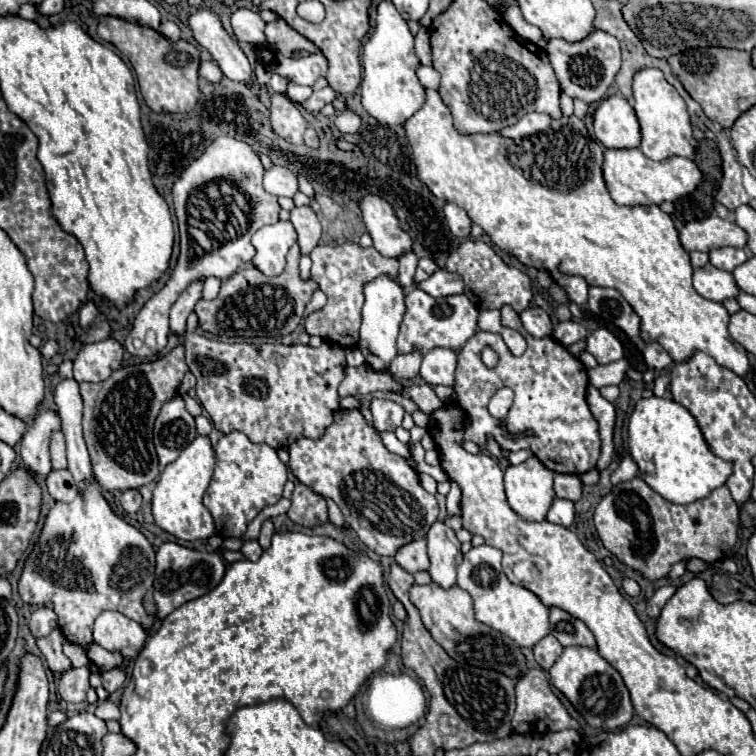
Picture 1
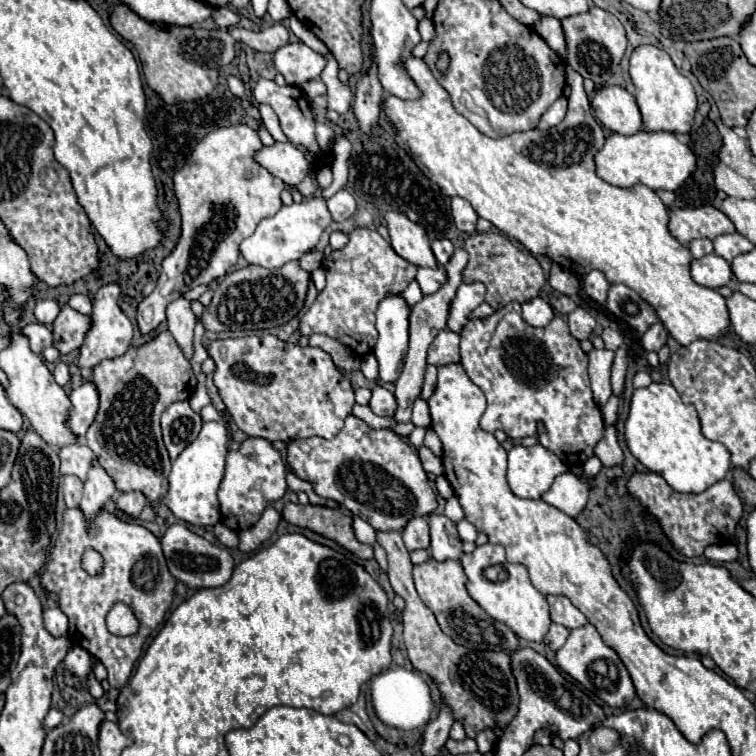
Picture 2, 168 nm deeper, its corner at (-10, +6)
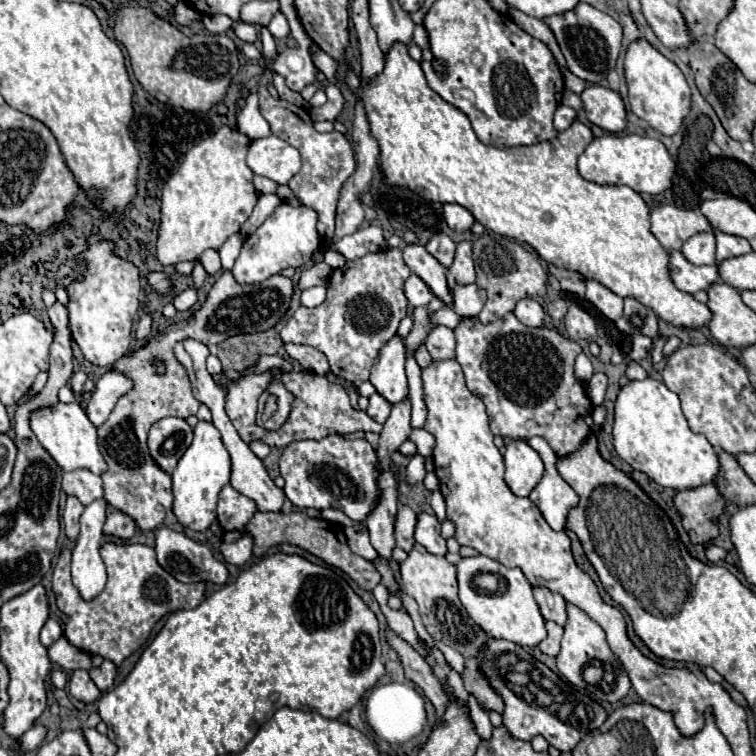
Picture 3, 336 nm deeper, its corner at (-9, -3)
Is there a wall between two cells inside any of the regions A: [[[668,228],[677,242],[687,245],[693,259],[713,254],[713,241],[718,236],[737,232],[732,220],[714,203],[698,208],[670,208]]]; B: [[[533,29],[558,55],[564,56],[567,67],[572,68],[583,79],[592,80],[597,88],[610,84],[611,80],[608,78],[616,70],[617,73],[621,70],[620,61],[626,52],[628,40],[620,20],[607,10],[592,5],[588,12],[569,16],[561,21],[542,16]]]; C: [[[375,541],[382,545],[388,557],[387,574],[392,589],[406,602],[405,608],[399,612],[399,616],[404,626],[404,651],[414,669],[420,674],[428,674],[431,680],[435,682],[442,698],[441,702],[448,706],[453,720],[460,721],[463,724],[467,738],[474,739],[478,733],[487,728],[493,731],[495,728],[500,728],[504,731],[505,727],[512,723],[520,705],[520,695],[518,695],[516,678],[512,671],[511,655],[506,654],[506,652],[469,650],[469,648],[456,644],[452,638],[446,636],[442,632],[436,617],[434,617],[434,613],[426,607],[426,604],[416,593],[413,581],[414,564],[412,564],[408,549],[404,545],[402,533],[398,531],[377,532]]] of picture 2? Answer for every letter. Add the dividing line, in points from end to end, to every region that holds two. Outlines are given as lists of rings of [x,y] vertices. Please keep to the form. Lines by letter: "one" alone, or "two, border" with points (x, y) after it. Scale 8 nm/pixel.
A: two, border (713, 240), (707, 237), (697, 237), (688, 245)
B: two, border (561, 21), (560, 26), (564, 35), (564, 55)
C: one

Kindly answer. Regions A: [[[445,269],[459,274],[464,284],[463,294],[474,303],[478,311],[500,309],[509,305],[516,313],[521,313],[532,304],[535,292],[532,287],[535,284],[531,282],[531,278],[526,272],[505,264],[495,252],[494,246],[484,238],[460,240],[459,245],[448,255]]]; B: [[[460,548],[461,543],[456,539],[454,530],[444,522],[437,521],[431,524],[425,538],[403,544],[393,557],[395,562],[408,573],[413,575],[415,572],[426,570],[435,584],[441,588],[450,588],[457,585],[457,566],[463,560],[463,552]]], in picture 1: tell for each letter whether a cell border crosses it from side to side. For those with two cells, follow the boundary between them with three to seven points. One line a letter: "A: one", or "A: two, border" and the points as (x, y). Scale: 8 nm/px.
A: one
B: two, border (425, 538), (429, 561), (427, 570)

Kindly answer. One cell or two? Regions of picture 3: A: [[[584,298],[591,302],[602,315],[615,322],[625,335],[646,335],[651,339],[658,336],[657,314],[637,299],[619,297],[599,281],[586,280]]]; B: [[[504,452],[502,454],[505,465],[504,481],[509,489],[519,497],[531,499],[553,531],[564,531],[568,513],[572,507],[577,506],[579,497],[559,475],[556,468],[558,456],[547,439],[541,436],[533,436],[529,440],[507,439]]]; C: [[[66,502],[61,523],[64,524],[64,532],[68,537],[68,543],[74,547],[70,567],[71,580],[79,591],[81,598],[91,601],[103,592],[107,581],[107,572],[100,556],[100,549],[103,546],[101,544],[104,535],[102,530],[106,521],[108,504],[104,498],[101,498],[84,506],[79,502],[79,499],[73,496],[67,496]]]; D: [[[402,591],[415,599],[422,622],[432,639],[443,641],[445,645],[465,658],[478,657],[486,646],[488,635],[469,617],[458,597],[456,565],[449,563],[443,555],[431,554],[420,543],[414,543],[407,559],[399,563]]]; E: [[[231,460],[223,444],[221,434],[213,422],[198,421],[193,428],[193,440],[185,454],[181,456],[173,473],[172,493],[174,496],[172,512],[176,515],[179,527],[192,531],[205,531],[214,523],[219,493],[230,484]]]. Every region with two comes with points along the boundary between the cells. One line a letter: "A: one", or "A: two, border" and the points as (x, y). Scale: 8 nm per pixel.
A: two, border (624, 298), (623, 314), (614, 321)
B: two, border (527, 440), (526, 442), (538, 454), (543, 464), (542, 477), (534, 485), (528, 496)
C: two, border (84, 506), (79, 517), (77, 537), (71, 543)
D: one
E: one

